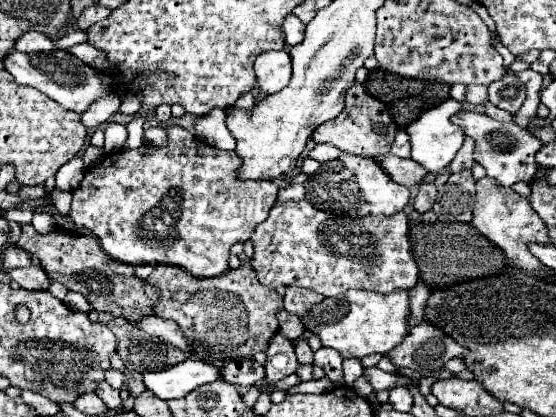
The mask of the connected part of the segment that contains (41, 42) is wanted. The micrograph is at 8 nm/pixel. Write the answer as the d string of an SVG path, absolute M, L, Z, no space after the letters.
M26 32L26 36L20 36L20 40L16 42L16 50L24 52L24 54L50 52L50 50L54 50L54 40L50 40L42 32Z

